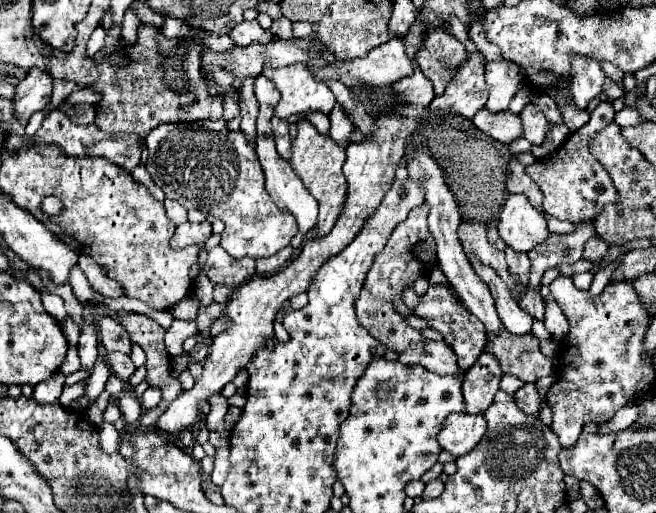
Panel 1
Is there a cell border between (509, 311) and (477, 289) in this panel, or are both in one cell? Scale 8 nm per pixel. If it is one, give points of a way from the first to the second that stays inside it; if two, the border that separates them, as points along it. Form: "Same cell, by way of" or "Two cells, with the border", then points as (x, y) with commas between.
Two cells, with the border (470, 259), (475, 272), (483, 282), (487, 283), (491, 291), (497, 314), (503, 323), (504, 329)

